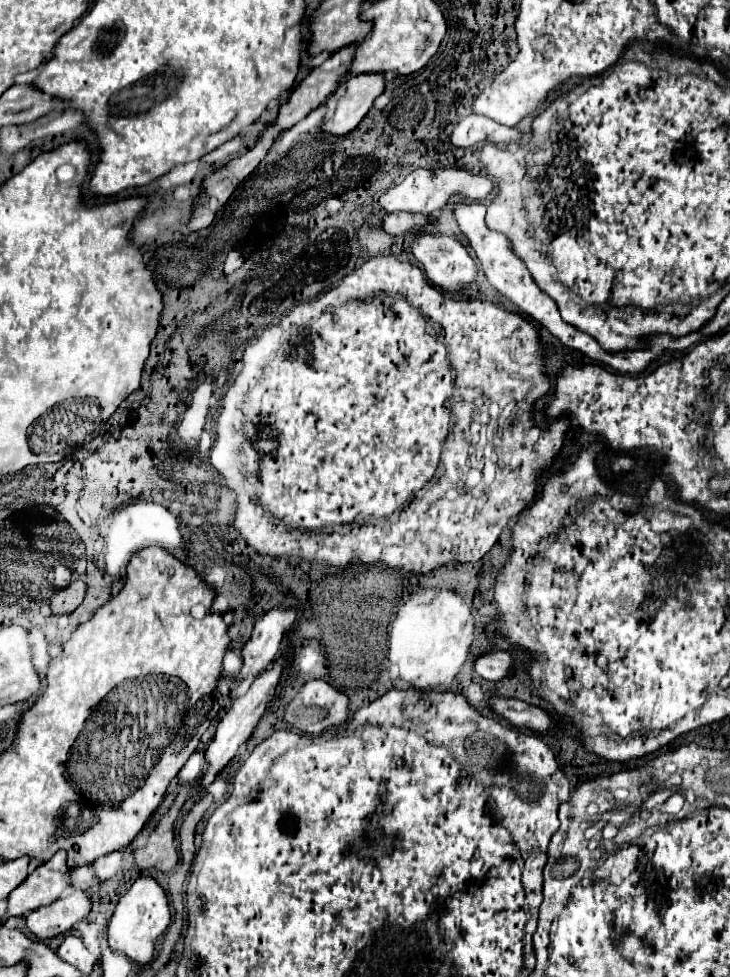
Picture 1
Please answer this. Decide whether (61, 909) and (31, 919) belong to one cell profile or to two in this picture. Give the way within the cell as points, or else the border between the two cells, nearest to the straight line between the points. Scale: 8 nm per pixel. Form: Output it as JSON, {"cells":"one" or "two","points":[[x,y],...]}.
{"cells":"one","points":[[47,921]]}

